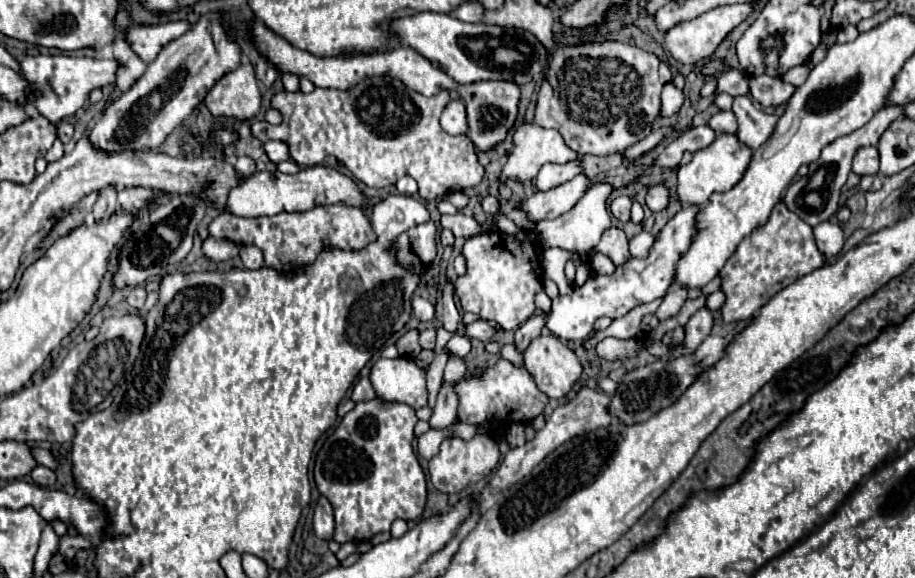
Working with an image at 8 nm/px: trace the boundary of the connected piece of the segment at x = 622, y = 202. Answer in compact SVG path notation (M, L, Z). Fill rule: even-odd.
M618 196L612 200L610 208L612 208L612 214L620 220L620 222L628 222L630 220L630 206L632 206L632 200L628 196Z

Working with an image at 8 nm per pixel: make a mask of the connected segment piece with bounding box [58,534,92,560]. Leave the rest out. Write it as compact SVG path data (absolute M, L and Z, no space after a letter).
M68 534L60 536L58 552L60 552L64 558L72 560L78 548L92 548L92 544L90 544L86 538L82 538L82 536L68 536Z

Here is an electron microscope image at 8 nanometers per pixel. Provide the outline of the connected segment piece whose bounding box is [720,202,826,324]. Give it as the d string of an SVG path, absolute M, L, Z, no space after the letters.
M778 202L768 222L744 238L720 270L720 290L726 296L726 302L722 304L722 320L728 324L752 318L754 312L774 296L774 292L786 288L790 280L796 280L824 264L826 256L816 248L812 228L804 220L798 220L794 212L786 212L786 204Z

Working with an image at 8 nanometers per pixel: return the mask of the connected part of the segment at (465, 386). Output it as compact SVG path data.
M500 358L496 364L488 366L480 376L462 378L454 384L458 394L458 422L474 424L476 434L488 434L498 438L502 426L488 428L486 424L512 424L526 422L540 416L548 404L548 396L538 390L534 378L526 368L516 368L512 362Z

